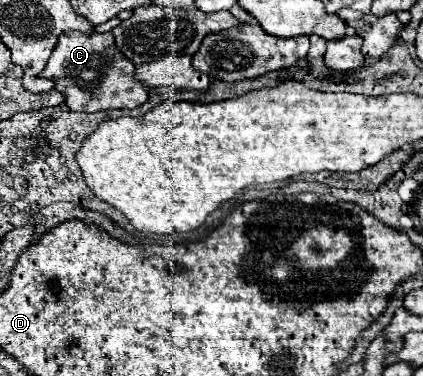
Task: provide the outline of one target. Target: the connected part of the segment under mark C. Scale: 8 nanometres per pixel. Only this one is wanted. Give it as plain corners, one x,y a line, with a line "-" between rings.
92,31
90,35
84,33
62,33
58,37
56,49
50,55
50,61
46,69
40,73
44,79
54,81
54,89
66,95
66,105
72,111
84,111
84,113
94,113
94,111
106,111
106,109
134,109
148,99
146,87
134,79
134,65
116,49
112,33
96,33

